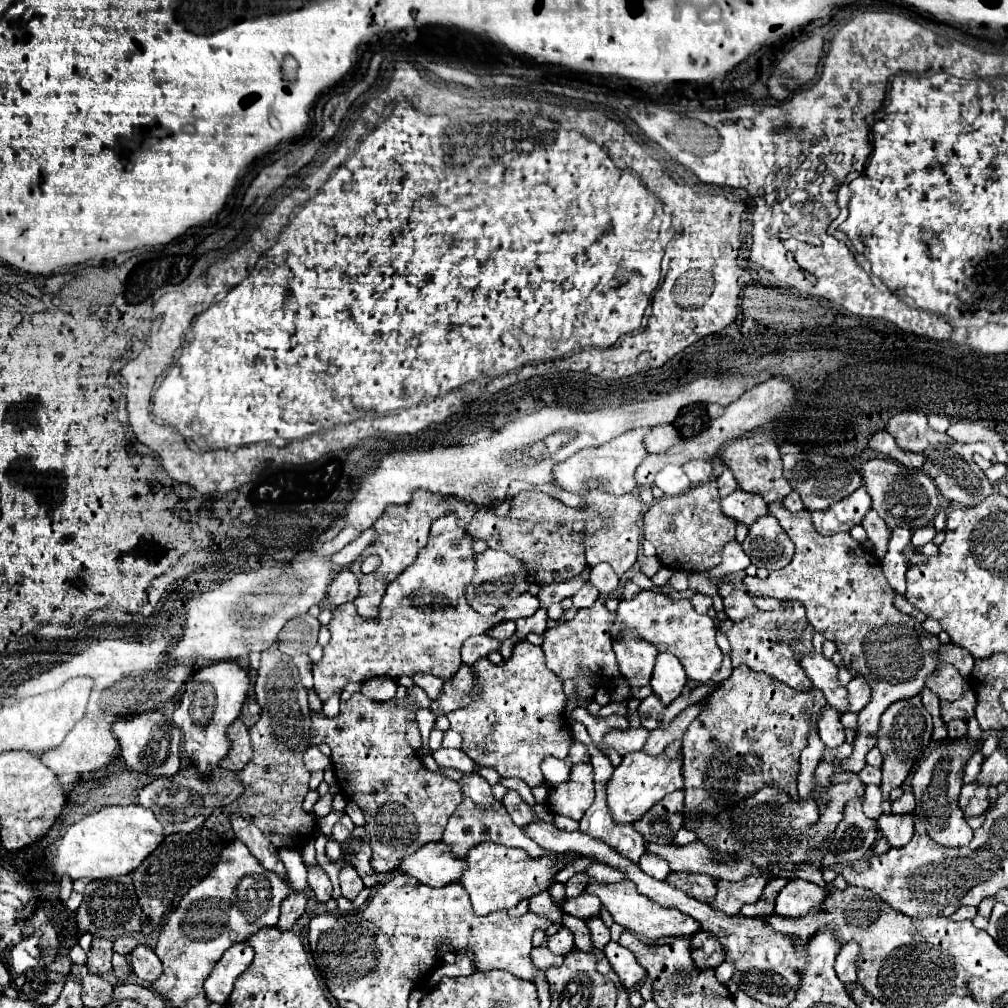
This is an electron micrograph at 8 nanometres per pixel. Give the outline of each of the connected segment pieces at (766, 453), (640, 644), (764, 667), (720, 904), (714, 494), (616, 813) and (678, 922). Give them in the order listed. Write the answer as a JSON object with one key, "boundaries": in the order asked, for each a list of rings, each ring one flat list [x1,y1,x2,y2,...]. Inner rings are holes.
{"boundaries":[[[753,432,747,438,737,438,733,442,729,442,721,454,721,460,731,468,737,484,745,490,745,492,755,492,761,494,763,500,767,504,775,502,775,500,783,500,789,492,791,486,789,482,783,478,781,474,781,454,779,454,779,446,765,434,765,432]],[[619,634,619,638,613,638,613,652,617,656,621,674,631,688,649,684,657,658,655,646,635,638,635,634]],[[783,602,783,610,759,610,759,614,751,614,751,618,745,618,743,622,731,622,729,618,721,620,721,632,727,636,731,644,731,662,733,666,749,666,755,672,765,672,793,690,807,692,811,690,811,680,803,674,799,662,795,662,795,656,791,650,795,650,795,644,801,644,801,650,813,650,813,634,815,630,809,626,803,604,801,602]],[[763,872,761,876,749,876,741,882,717,882,717,896,711,904,713,910,719,910,727,916,737,916,743,904,753,904,759,900,769,876]],[[711,480,685,494,665,496,645,512,641,532,643,538,655,546,663,566,671,570,703,572,721,562,723,546,735,538,737,522,731,522,731,518,723,514,719,502,717,484]],[[633,752,623,758,623,762,615,768,611,780,607,782,607,806,611,810,613,822,633,824,663,796,671,794,673,790,681,790,681,788,683,788,681,758,667,760,665,754,649,756,645,752]],[[623,880,623,882,617,882,617,884,591,882,585,888,585,892,591,892,591,894,599,896,601,904,611,912,611,916,617,924,621,924,623,928,627,928,631,932,647,936,649,940,657,940,657,938,665,938,665,936,693,936,701,930,699,922,695,922,691,916,683,914,681,910,663,908,657,902,651,902,649,898,643,898,643,894,639,894,635,890,635,884,631,880]]]}

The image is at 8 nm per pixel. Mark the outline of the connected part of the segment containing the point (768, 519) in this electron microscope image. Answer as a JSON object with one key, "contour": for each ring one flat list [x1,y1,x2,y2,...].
{"contour":[[767,514,749,528,747,538,743,540,743,550,757,568,781,570,791,562,795,546,779,526,777,518]]}

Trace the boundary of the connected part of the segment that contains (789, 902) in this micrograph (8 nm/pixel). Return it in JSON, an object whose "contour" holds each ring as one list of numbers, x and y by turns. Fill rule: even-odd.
{"contour":[[791,880,777,896,775,914,797,918,811,912,815,906,819,906,827,896,827,890,807,882,807,880]]}

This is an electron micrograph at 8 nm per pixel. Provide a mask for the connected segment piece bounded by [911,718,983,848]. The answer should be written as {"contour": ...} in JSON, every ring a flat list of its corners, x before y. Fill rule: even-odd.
{"contour":[[975,718,967,720,969,732,965,738,961,740,943,740,937,742,935,748,927,754,927,758,921,762,921,766,917,768,917,772,913,774,911,786,913,786,913,794,917,798,917,808,915,814,921,818,927,834,939,842,941,846,947,848,957,848,957,846,967,846,973,838,973,830,969,828,969,824,963,818,963,812,957,804,959,800,959,790,961,790,961,774,963,774,963,766,965,762,971,758,977,740,983,736,983,730,979,728,979,722]]}

